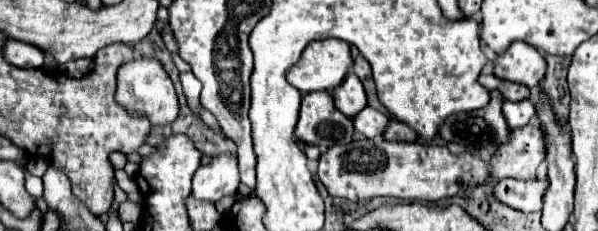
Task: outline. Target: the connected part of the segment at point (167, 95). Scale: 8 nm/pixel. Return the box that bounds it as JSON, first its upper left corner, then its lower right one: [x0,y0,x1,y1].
[117,56,179,126]

